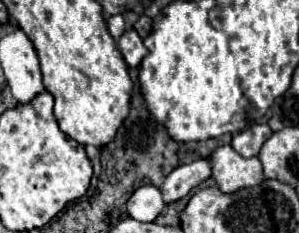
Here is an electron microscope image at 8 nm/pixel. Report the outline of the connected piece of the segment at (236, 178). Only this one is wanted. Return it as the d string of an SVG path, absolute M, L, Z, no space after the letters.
M229 144L213 150L207 160L211 162L217 188L223 192L235 192L247 186L257 186L265 180L259 158L243 158Z

